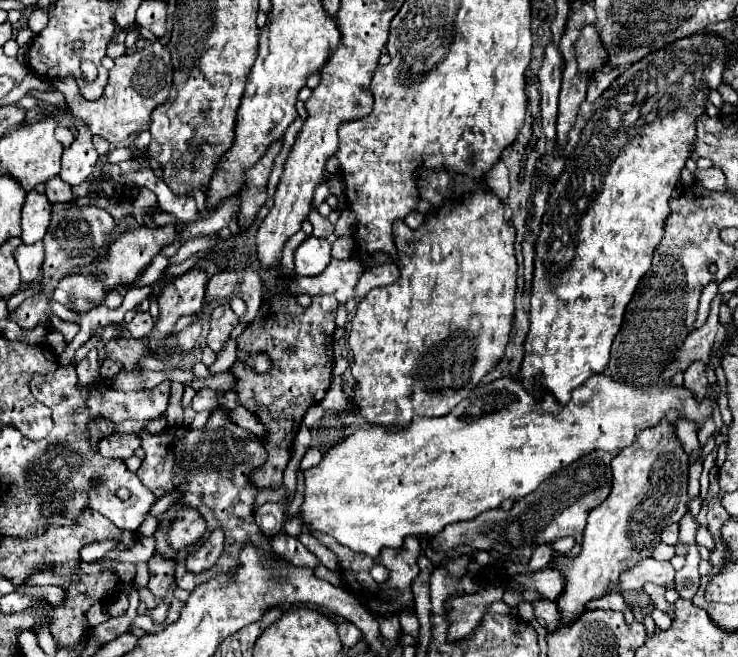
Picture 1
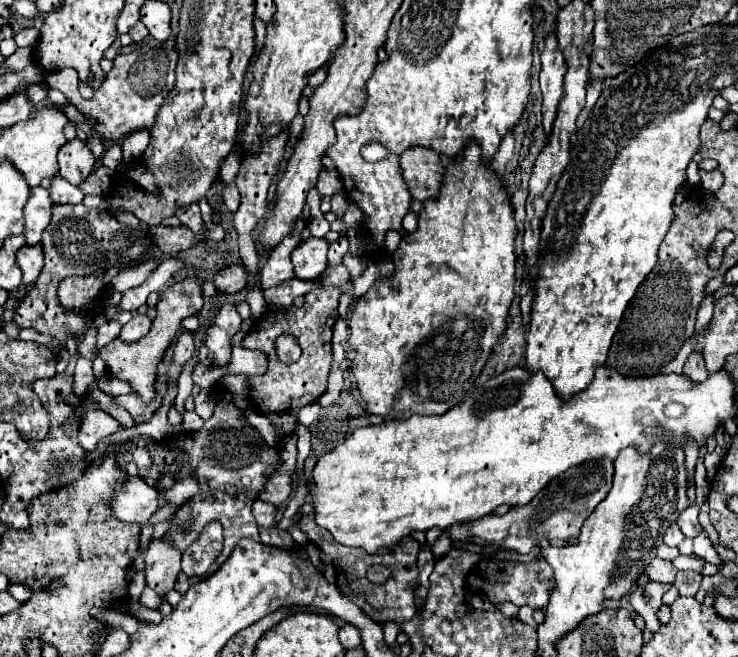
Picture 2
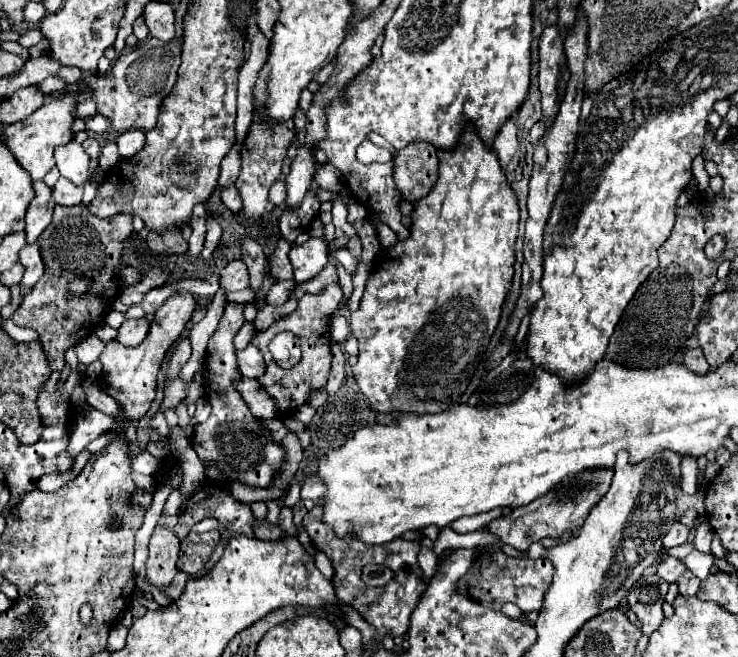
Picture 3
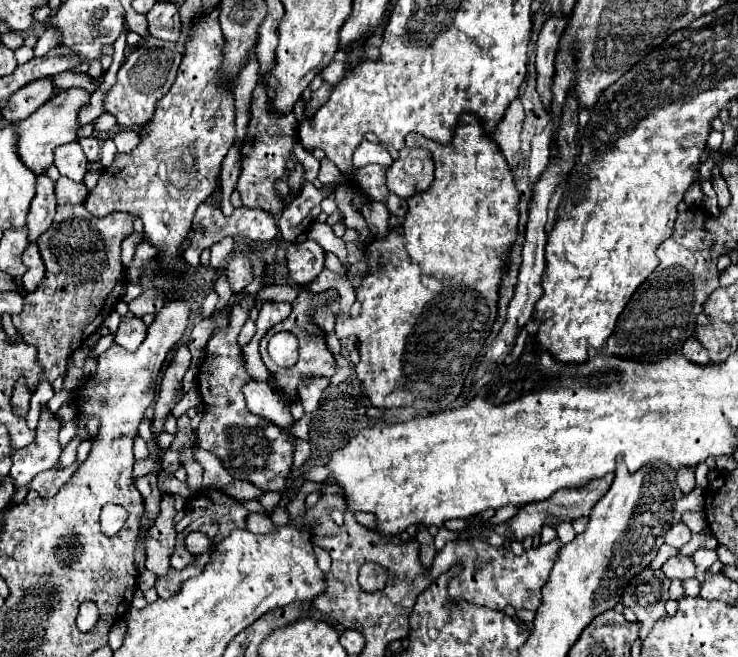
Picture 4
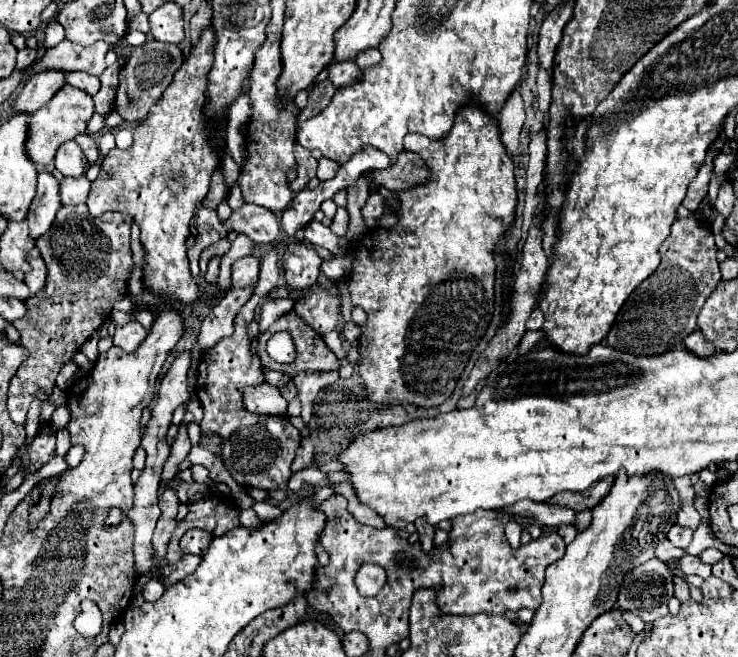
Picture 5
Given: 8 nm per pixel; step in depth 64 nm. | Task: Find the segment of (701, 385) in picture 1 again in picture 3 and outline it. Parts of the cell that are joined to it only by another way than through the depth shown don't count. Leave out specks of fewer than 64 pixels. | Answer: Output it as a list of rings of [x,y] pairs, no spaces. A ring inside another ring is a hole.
[[[692,348],[684,352],[684,366],[698,376],[704,376],[708,372],[708,362],[704,360],[704,354],[700,352],[700,348]]]

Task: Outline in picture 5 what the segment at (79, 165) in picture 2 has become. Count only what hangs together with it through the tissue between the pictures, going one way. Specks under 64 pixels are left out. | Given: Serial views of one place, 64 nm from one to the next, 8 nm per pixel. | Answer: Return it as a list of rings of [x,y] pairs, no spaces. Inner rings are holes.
[[[70,140],[58,148],[56,158],[54,158],[54,166],[62,172],[62,176],[80,178],[86,172],[88,162],[86,162],[82,148],[74,140]]]

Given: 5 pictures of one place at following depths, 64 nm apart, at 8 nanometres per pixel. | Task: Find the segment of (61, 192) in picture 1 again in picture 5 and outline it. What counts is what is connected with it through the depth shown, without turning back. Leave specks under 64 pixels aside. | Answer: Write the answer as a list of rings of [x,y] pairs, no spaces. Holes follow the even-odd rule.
[[[86,176],[62,178],[60,180],[60,200],[62,204],[82,204],[90,192],[90,182]]]

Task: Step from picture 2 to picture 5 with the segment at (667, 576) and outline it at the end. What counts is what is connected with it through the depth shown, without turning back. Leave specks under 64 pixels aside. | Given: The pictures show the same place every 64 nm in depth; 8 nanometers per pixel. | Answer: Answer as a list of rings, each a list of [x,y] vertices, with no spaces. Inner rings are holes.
[[[684,554],[684,556],[678,558],[678,560],[668,562],[668,568],[670,568],[670,572],[676,568],[680,576],[698,574],[698,576],[702,576],[702,578],[708,578],[708,576],[712,574],[712,572],[710,572],[712,566],[708,566],[708,564],[704,566],[704,562],[700,562],[696,556],[688,556],[688,554]]]

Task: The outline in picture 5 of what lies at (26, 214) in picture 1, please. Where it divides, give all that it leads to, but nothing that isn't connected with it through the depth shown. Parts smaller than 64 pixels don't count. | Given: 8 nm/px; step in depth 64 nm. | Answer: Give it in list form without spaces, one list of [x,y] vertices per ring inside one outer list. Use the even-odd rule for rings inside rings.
[[[50,172],[38,174],[38,192],[30,204],[28,212],[28,226],[30,236],[40,238],[54,222],[54,216],[60,208],[60,194],[58,194],[58,180]]]

